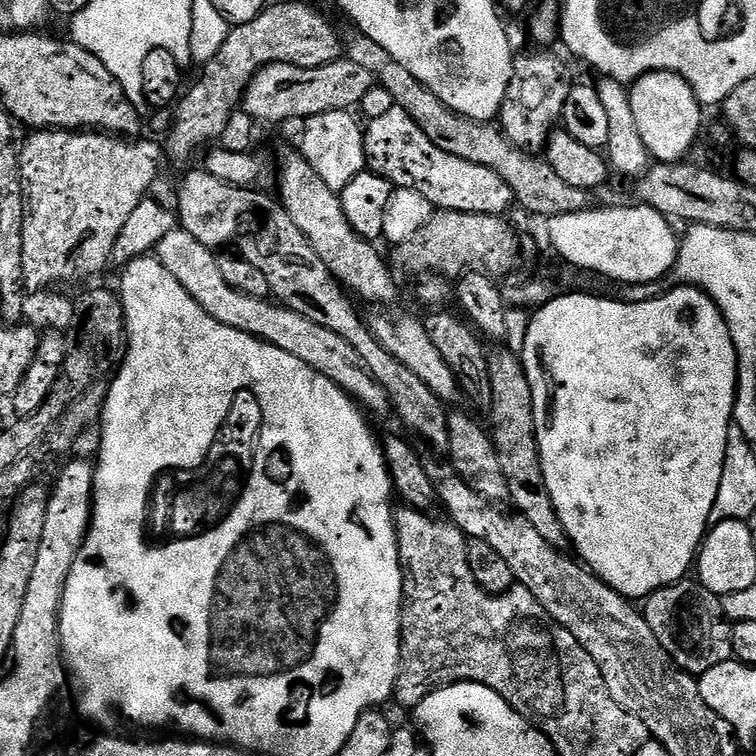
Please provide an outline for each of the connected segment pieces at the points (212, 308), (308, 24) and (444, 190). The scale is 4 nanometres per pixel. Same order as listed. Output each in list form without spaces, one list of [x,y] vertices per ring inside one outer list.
[[[183,230],[166,234],[166,238],[158,242],[155,255],[160,264],[166,266],[170,274],[174,274],[182,282],[184,289],[196,299],[197,305],[206,309],[216,320],[265,340],[267,344],[278,346],[278,350],[286,350],[286,354],[302,358],[316,372],[328,376],[349,396],[365,405],[370,404],[374,411],[389,410],[388,392],[383,385],[372,379],[371,372],[365,369],[360,357],[356,355],[354,346],[350,346],[350,342],[346,342],[342,334],[320,326],[306,314],[298,314],[290,308],[285,308],[283,304],[262,296],[251,296],[226,282],[217,253],[207,248],[194,234]]]
[[[269,3],[250,22],[237,24],[229,31],[222,50],[199,69],[200,77],[193,82],[192,89],[190,84],[179,97],[180,106],[175,107],[175,123],[170,131],[173,154],[184,156],[195,148],[215,145],[223,137],[226,122],[241,107],[250,82],[267,64],[291,62],[298,66],[322,66],[341,56],[342,36],[340,40],[335,26],[318,9],[308,4]]]
[[[392,108],[382,118],[368,120],[364,128],[364,159],[367,167],[382,178],[392,181],[393,185],[406,188],[416,188],[431,202],[433,209],[445,212],[473,212],[487,216],[504,216],[507,208],[514,204],[512,188],[494,170],[482,164],[468,162],[466,158],[458,158],[446,150],[442,150],[434,143],[431,136],[427,136],[406,114],[404,108]]]

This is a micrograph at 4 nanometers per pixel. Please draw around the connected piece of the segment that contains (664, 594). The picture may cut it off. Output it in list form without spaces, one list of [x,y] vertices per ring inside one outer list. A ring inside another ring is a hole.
[[[685,578],[677,584],[668,584],[656,592],[651,592],[643,601],[642,611],[650,630],[654,630],[654,638],[658,638],[658,642],[668,651],[672,661],[682,670],[691,672],[693,676],[699,678],[706,670],[733,659],[732,624],[724,612],[723,599],[706,590],[706,586],[695,579]]]

